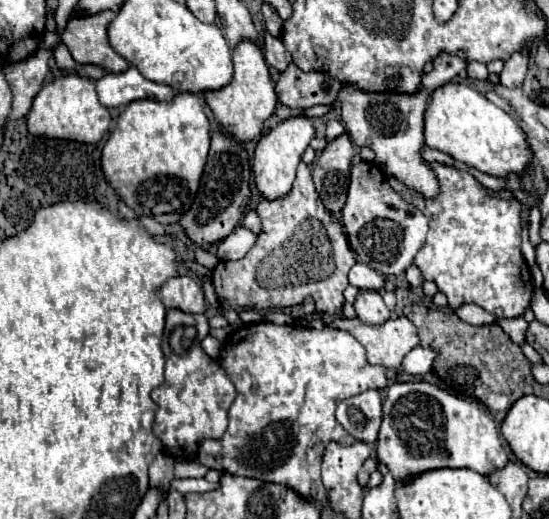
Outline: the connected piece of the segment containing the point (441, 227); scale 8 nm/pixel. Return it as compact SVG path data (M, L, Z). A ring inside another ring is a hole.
M432 163L436 177L440 179L442 191L436 199L424 199L422 195L406 189L398 179L388 177L390 187L408 203L416 205L428 219L430 231L426 237L424 247L418 251L414 263L422 271L426 281L434 281L438 289L448 297L448 307L458 309L464 303L476 303L484 307L488 313L496 317L518 317L522 315L532 297L532 281L530 281L530 269L520 253L520 241L522 241L522 225L520 225L520 203L518 201L504 201L494 199L482 191L482 185L464 171L458 171L454 167L446 167L440 163Z

